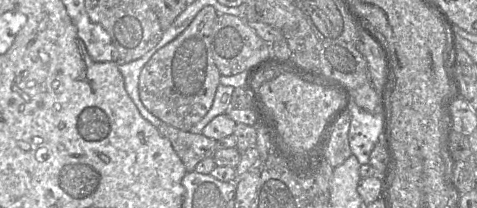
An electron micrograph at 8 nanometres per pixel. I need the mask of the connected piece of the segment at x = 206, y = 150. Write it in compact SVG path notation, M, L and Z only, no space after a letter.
M164 122L157 129L161 135L169 139L187 172L195 171L199 162L205 158L213 158L217 151L216 140L203 134L182 131Z

